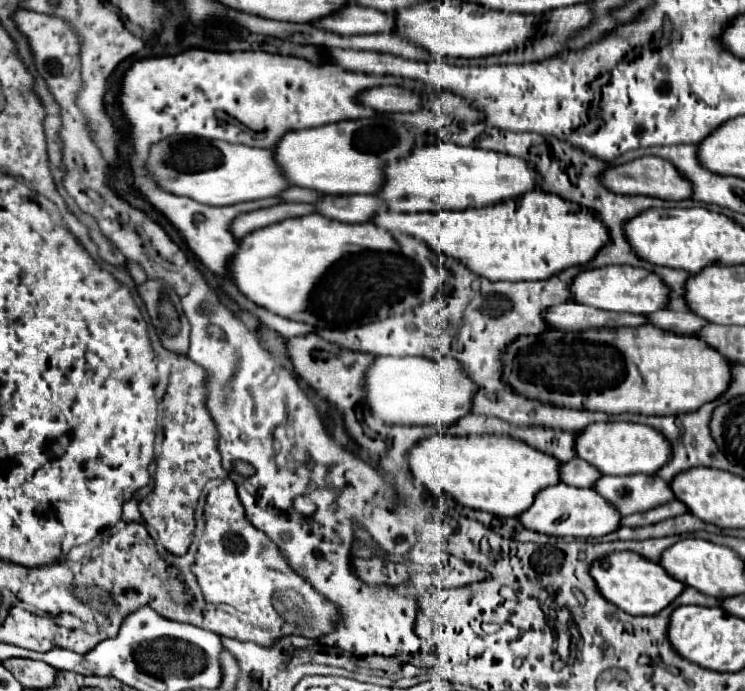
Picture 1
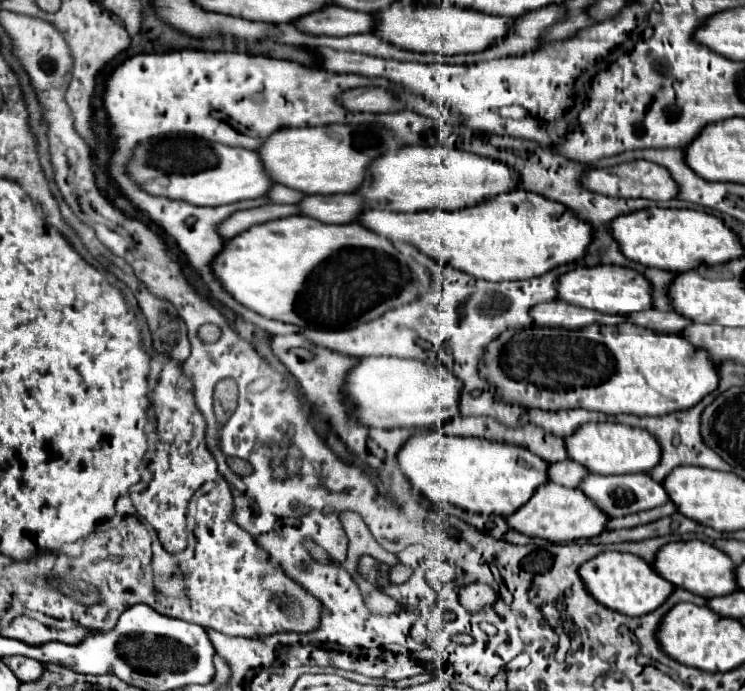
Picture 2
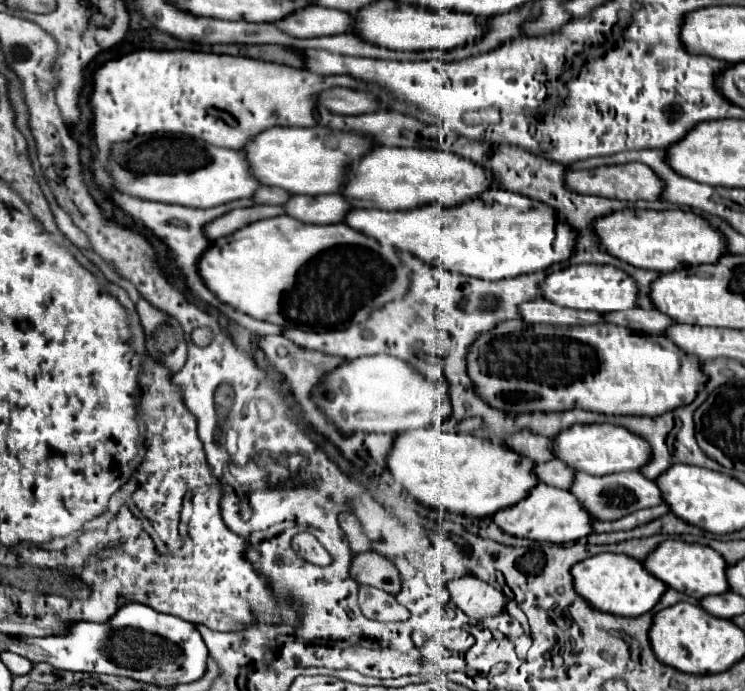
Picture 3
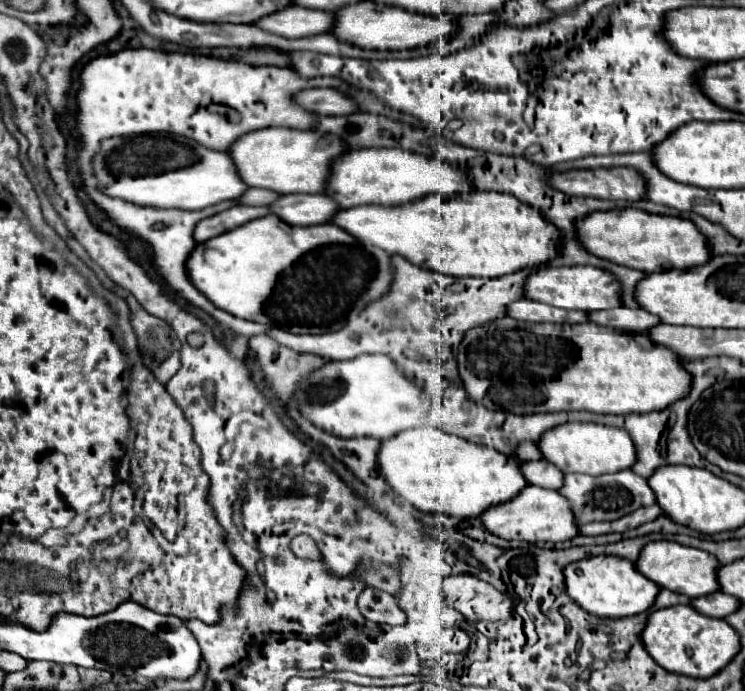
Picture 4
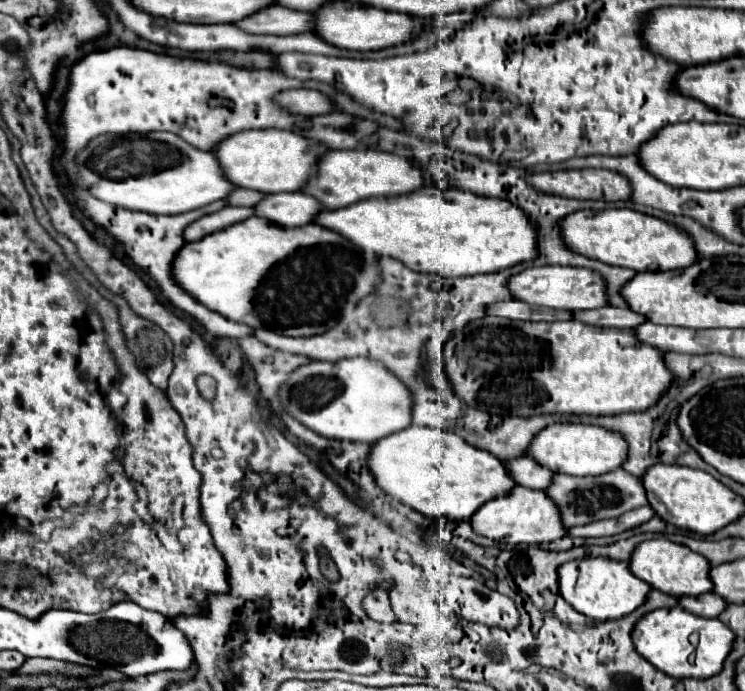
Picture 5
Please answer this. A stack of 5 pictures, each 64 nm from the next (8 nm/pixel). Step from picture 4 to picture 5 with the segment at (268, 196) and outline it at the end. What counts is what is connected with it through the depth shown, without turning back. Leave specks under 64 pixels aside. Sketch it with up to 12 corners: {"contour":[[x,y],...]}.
{"contour":[[236,188],[226,196],[228,206],[254,206],[262,192]]}

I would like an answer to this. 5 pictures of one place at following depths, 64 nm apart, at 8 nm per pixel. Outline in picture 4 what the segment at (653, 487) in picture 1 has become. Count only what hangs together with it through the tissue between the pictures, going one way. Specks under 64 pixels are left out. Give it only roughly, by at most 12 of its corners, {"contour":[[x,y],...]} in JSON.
{"contour":[[630,470],[566,474],[574,522],[618,520],[654,504]]}

